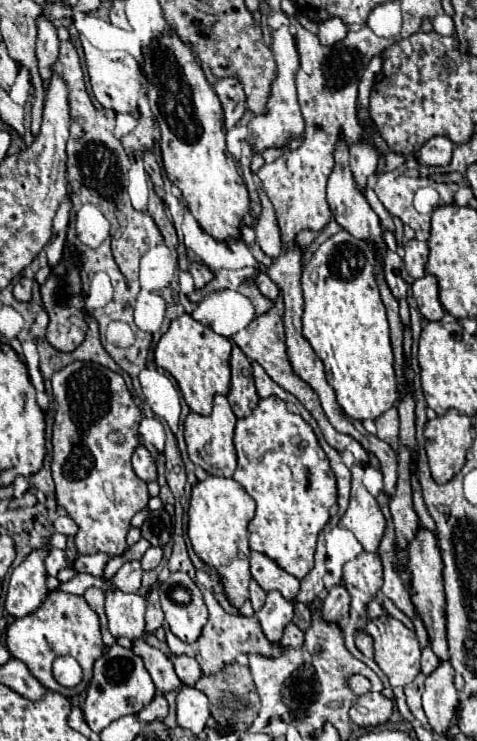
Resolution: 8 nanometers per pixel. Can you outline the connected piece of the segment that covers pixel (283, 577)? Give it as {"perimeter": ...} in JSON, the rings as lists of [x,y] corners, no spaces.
{"perimeter":[[[251,552],[251,576],[257,580],[257,584],[265,590],[279,590],[283,598],[289,602],[297,600],[299,594],[299,580],[291,574],[287,574],[283,568],[279,568],[271,558],[259,552]]]}

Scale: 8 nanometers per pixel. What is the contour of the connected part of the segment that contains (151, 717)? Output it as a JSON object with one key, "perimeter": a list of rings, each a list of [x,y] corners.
{"perimeter":[[[155,694],[155,698],[143,710],[137,712],[137,718],[139,718],[139,722],[155,722],[155,720],[163,722],[167,712],[169,712],[169,704],[167,704],[165,696]]]}

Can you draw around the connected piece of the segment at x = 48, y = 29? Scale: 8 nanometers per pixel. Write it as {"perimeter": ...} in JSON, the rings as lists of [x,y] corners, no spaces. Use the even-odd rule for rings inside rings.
{"perimeter":[[[45,18],[37,20],[37,62],[39,62],[39,76],[43,80],[43,88],[47,90],[47,78],[51,78],[51,66],[59,60],[59,40],[57,30]]]}

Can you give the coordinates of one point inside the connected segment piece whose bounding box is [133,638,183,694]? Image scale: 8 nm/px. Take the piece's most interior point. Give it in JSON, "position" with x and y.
{"position":[159,666]}

